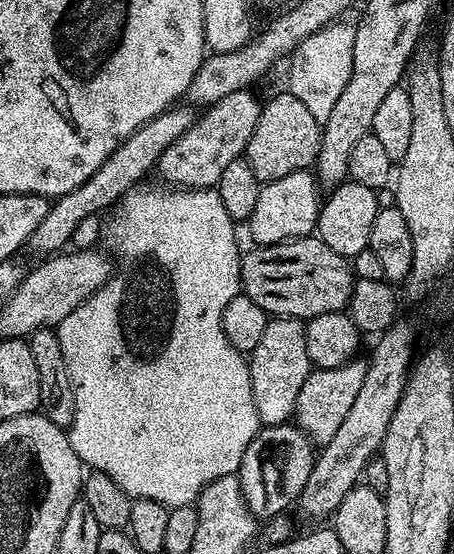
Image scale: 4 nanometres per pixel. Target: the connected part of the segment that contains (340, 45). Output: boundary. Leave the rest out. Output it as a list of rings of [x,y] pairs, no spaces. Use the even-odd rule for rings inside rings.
[[[328,27],[320,29],[319,32],[309,35],[295,49],[289,58],[287,69],[286,88],[305,108],[313,114],[313,119],[321,123],[329,119],[333,112],[333,106],[341,91],[345,91],[345,83],[353,75],[353,39],[355,38],[354,28],[335,29],[339,27]],[[291,65],[291,66],[290,66]]]

